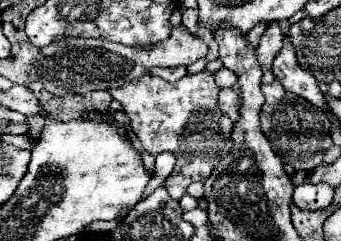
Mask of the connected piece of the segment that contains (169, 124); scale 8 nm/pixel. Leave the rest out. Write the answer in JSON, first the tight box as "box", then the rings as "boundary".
{"box":[111,71,233,201],"boundary":[[[203,71],[195,75],[185,75],[183,79],[169,83],[161,77],[139,77],[123,89],[113,89],[111,95],[123,105],[123,111],[131,119],[131,129],[143,143],[143,149],[151,155],[171,151],[177,157],[173,173],[165,181],[167,193],[179,201],[185,193],[185,187],[195,181],[205,181],[219,159],[219,151],[231,151],[233,147],[233,121],[223,115],[217,107],[219,87],[213,73]]]}

